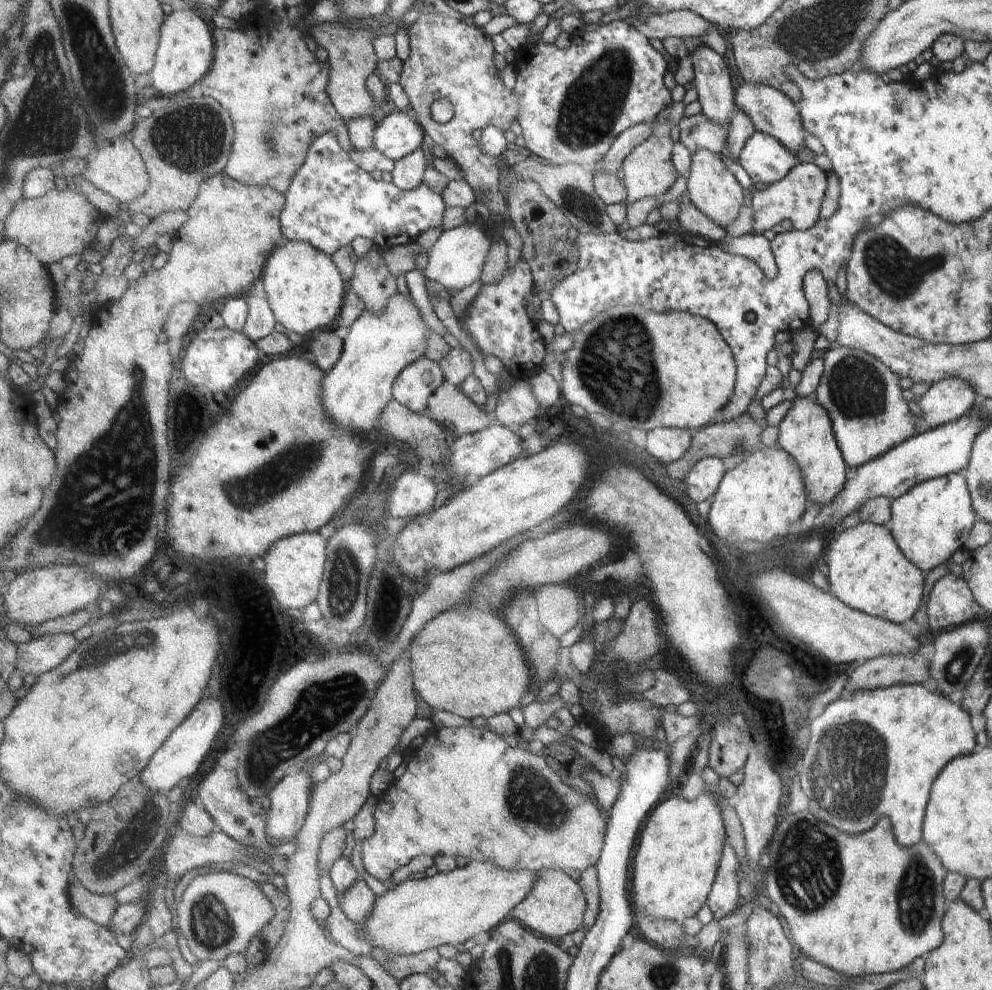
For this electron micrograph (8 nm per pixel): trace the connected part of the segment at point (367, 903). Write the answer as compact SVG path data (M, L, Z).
M362 878L350 890L346 890L344 898L341 898L344 912L356 924L366 924L370 920L370 916L374 914L376 902L378 902L378 895L370 888L370 883Z

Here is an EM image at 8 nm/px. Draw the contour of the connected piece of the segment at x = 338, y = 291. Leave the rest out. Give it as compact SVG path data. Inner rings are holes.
M289 241L287 245L278 247L266 263L263 280L268 300L272 303L278 320L288 331L305 337L314 330L326 328L330 324L338 324L342 309L345 307L349 284L345 281L341 268L334 262L333 256L313 244Z

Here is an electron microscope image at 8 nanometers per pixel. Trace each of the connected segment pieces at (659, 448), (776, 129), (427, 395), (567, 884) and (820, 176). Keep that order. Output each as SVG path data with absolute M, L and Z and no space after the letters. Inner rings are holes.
M660 427L648 432L647 450L657 462L667 464L682 460L690 452L694 439L690 430Z
M745 82L734 89L734 104L736 104L738 110L748 114L752 124L758 130L775 137L778 142L782 142L782 146L786 146L788 152L797 155L805 147L804 138L806 138L808 132L804 130L798 109L795 103L788 96L784 96L779 90L764 84Z
M426 356L413 362L398 377L394 396L414 412L424 412L429 407L434 392L446 384L446 374L438 361Z
M545 869L539 872L538 882L526 900L519 904L514 912L514 918L521 921L536 932L550 938L564 938L585 928L585 916L589 910L589 901L585 888L574 880L570 873L562 869Z
M798 163L788 174L767 189L752 190L752 208L754 210L754 233L762 235L765 230L780 225L782 220L790 220L793 228L808 230L819 220L820 206L826 196L828 174L814 163Z

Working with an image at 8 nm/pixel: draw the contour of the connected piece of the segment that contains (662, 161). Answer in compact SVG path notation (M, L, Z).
M665 112L661 115L661 121L658 121L654 136L647 140L644 144L636 147L636 150L626 158L624 164L625 181L629 188L629 200L625 203L625 207L648 197L657 197L668 190L672 190L672 186L676 184L676 180L681 174L678 172L674 164L673 152L675 150L675 142L672 140L672 129L674 124L668 120Z

